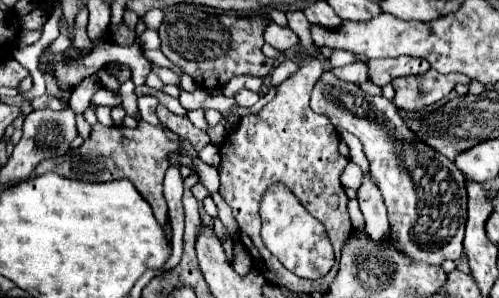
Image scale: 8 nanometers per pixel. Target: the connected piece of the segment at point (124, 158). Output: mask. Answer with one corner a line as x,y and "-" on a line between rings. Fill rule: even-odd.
140,122
138,128
106,128
102,124
96,124
92,128
92,134
78,150
68,152
62,158
50,158
36,166
36,174
44,174
48,170
64,176
64,178
76,178
82,182
108,182
108,180
130,180
140,196
148,200
148,204
154,210
154,216
158,224
164,228
166,236
172,236
170,220
168,220
168,206
162,196
162,180
164,172
170,166
170,154
176,154
176,144
164,134
160,126
152,126
148,122
-
80,152
80,158
78,158

